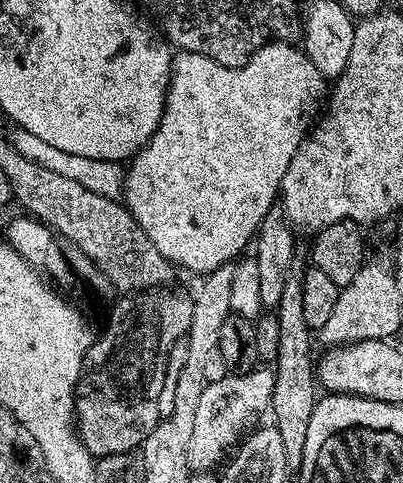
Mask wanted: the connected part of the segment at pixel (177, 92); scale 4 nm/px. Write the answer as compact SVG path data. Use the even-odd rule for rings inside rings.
M269 42L261 46L241 66L224 66L199 52L187 52L177 50L173 56L173 67L169 73L169 90L165 93L165 107L163 116L159 120L159 128L151 136L151 140L138 154L133 155L125 171L125 188L123 191L124 205L129 207L135 220L141 225L141 230L147 232L151 244L163 252L167 261L172 262L174 267L190 270L196 276L210 274L220 266L228 266L234 260L240 259L245 245L254 241L255 235L261 229L261 221L274 209L279 198L283 172L287 172L287 164L291 164L291 156L299 148L299 144L309 133L322 109L327 98L327 80L311 64L304 49L293 47L289 42Z

